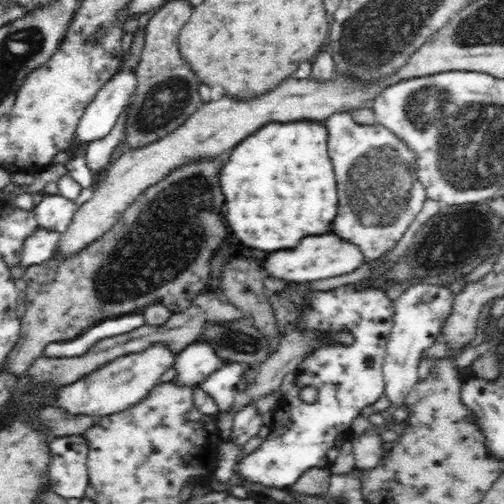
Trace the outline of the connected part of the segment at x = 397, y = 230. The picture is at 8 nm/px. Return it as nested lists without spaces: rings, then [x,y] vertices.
[[[351,112],[332,114],[322,124],[328,130],[328,154],[332,158],[338,182],[338,216],[334,218],[332,230],[342,240],[346,238],[358,247],[368,262],[380,259],[396,247],[427,199],[426,189],[418,181],[414,170],[416,155],[382,124],[357,124]]]

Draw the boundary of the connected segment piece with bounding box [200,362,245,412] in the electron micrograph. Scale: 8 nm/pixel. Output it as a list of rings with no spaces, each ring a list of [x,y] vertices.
[[[225,362],[203,380],[200,388],[214,399],[219,411],[226,411],[234,403],[238,382],[242,380],[244,373],[245,365]]]

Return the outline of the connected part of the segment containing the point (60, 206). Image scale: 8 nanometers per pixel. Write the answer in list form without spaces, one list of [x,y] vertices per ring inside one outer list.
[[[46,195],[32,211],[38,228],[63,233],[72,222],[77,207],[62,195]]]

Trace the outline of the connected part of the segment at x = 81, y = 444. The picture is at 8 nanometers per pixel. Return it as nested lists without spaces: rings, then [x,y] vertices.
[[[84,435],[56,437],[50,442],[52,462],[48,464],[48,490],[64,498],[85,497],[89,474],[88,443]]]

